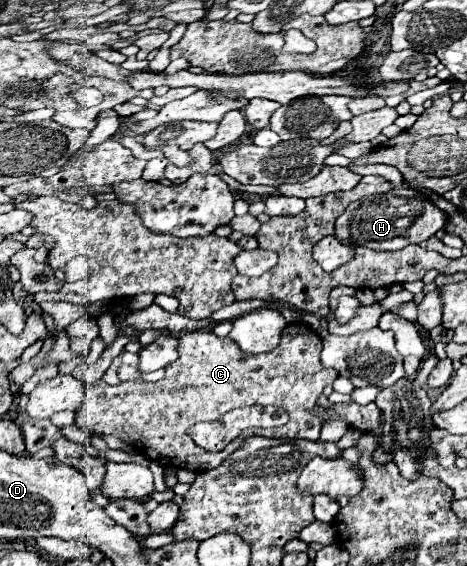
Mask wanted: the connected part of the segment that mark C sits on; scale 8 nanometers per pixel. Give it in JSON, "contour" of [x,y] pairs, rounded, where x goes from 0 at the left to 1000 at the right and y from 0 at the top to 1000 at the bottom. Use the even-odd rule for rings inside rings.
{"contour":[[[619,571],[615,574],[615,585],[602,592],[602,606],[585,617],[585,620],[576,620],[576,624],[555,624],[555,627],[525,627],[525,624],[516,624],[516,617],[490,599],[490,595],[465,595],[465,592],[456,592],[452,585],[413,585],[413,588],[392,588],[388,595],[383,595],[383,606],[379,606],[379,624],[383,624],[383,631],[370,638],[370,641],[362,641],[358,645],[358,663],[345,670],[345,673],[336,673],[336,677],[302,677],[302,673],[263,673],[263,677],[255,677],[251,684],[238,684],[238,680],[229,680],[229,677],[221,677],[221,673],[208,673],[203,680],[184,682],[182,684],[182,705],[173,723],[165,726],[165,737],[173,740],[173,744],[165,744],[165,751],[178,758],[178,761],[186,761],[186,765],[212,765],[212,769],[246,769],[246,772],[255,772],[259,779],[268,779],[272,786],[281,786],[293,800],[306,800],[310,807],[319,807],[323,814],[336,814],[336,818],[345,818],[349,825],[370,825],[370,829],[409,829],[409,832],[435,832],[435,829],[452,829],[452,825],[469,825],[507,790],[512,790],[512,783],[503,783],[503,786],[490,786],[486,793],[478,793],[478,797],[443,797],[443,793],[435,793],[435,790],[422,790],[422,783],[413,783],[413,776],[409,776],[409,769],[400,765],[405,761],[405,754],[413,754],[418,747],[426,747],[426,744],[465,744],[469,737],[478,737],[486,726],[495,726],[495,723],[507,723],[507,719],[537,719],[537,716],[593,716],[593,719],[606,719],[610,726],[615,726],[615,733],[619,733],[619,747],[615,751],[602,751],[602,754],[589,754],[589,758],[563,758],[563,761],[555,761],[555,769],[563,769],[563,772],[576,772],[576,776],[683,776],[683,761],[687,761],[687,754],[692,754],[692,740],[687,737],[675,737],[675,733],[666,733],[666,723],[679,716],[679,705],[683,705],[683,698],[692,694],[692,687],[700,684],[700,680],[713,680],[713,673],[722,670],[722,655],[713,655],[713,652],[696,652],[692,645],[687,645],[687,638],[683,638],[683,624],[687,624],[687,595],[666,581],[666,578],[657,578],[653,571]]]}

